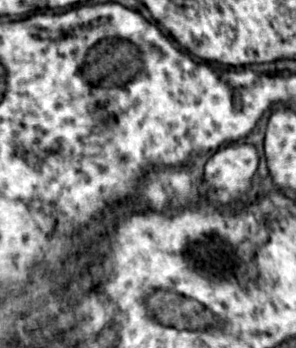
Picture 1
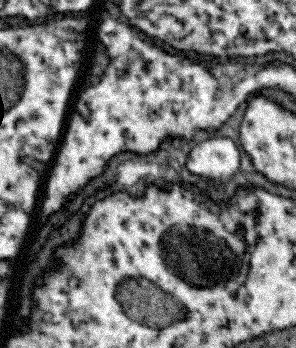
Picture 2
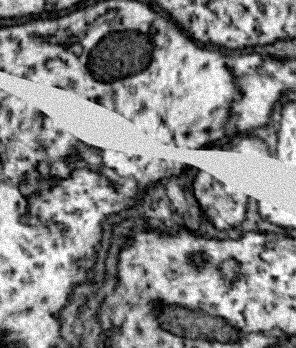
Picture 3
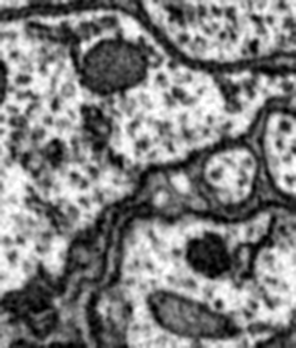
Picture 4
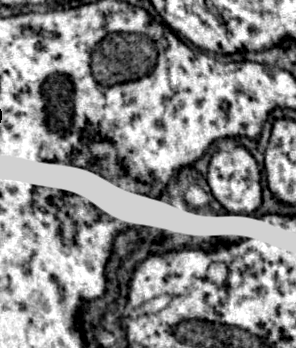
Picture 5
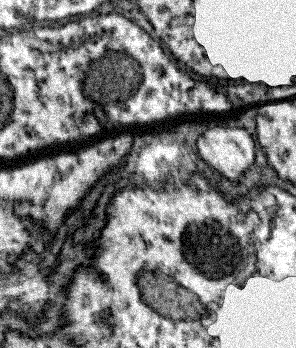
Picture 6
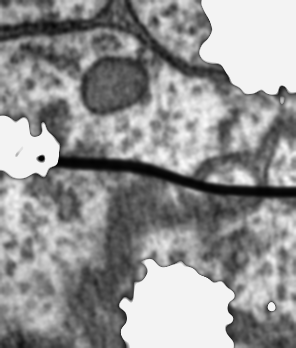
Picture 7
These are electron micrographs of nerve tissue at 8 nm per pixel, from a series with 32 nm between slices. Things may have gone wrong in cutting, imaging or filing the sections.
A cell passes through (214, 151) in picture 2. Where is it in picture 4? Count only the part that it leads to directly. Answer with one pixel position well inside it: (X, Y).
(232, 170)

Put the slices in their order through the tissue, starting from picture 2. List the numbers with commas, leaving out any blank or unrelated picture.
2, 6, 1, 4, 3, 7, 5

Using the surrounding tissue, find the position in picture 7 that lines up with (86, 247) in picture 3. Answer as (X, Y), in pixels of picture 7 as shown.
(91, 222)

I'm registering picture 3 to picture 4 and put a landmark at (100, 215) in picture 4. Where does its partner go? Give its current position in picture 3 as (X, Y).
(95, 222)

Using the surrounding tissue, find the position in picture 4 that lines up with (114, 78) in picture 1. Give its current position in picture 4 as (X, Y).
(112, 81)

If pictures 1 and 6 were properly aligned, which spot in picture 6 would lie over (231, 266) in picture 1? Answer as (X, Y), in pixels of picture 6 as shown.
(229, 259)

